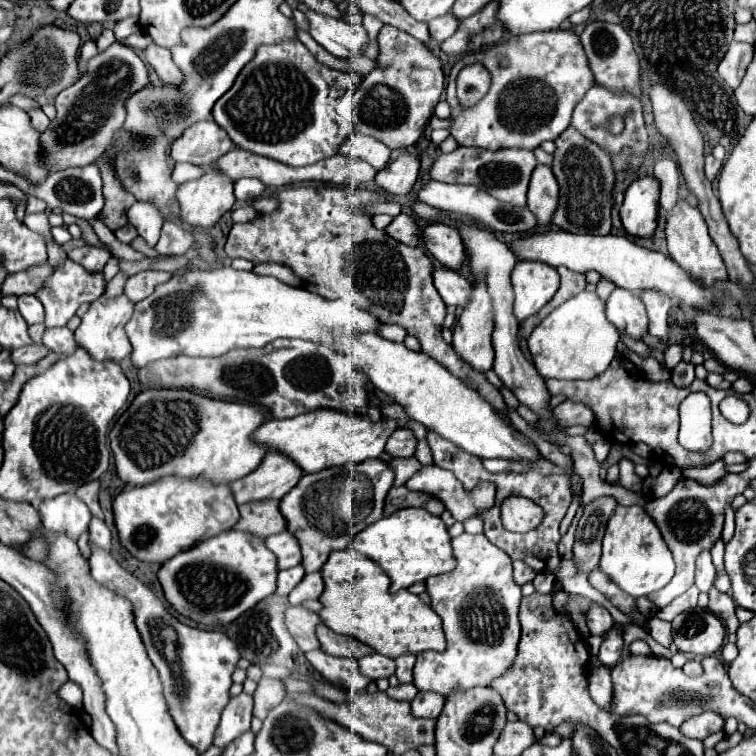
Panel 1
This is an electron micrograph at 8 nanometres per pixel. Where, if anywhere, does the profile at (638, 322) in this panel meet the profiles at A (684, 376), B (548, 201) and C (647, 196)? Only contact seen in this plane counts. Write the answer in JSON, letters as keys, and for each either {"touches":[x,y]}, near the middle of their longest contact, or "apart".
{"A":"apart","B":"apart","C":"apart"}

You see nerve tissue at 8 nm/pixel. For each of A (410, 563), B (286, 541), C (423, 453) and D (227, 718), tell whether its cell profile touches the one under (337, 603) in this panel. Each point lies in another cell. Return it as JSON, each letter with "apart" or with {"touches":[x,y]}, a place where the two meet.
{"A":{"touches":[382,570]},"B":"apart","C":"apart","D":"apart"}

